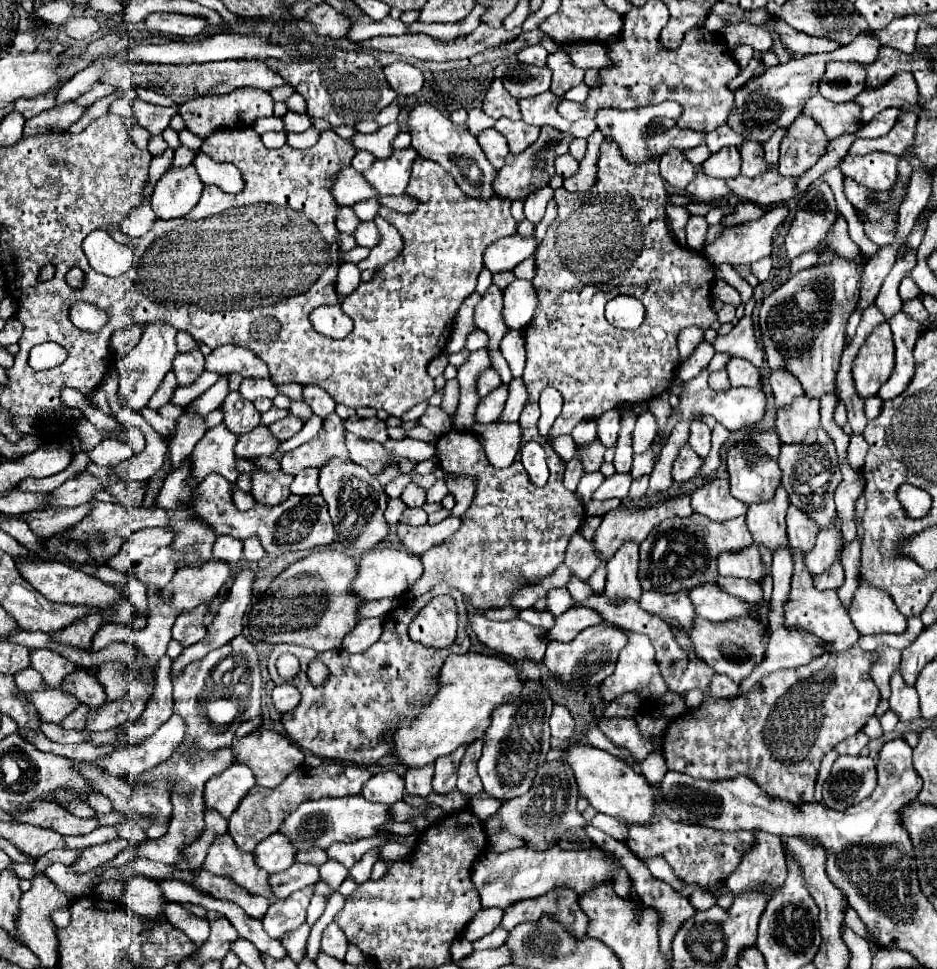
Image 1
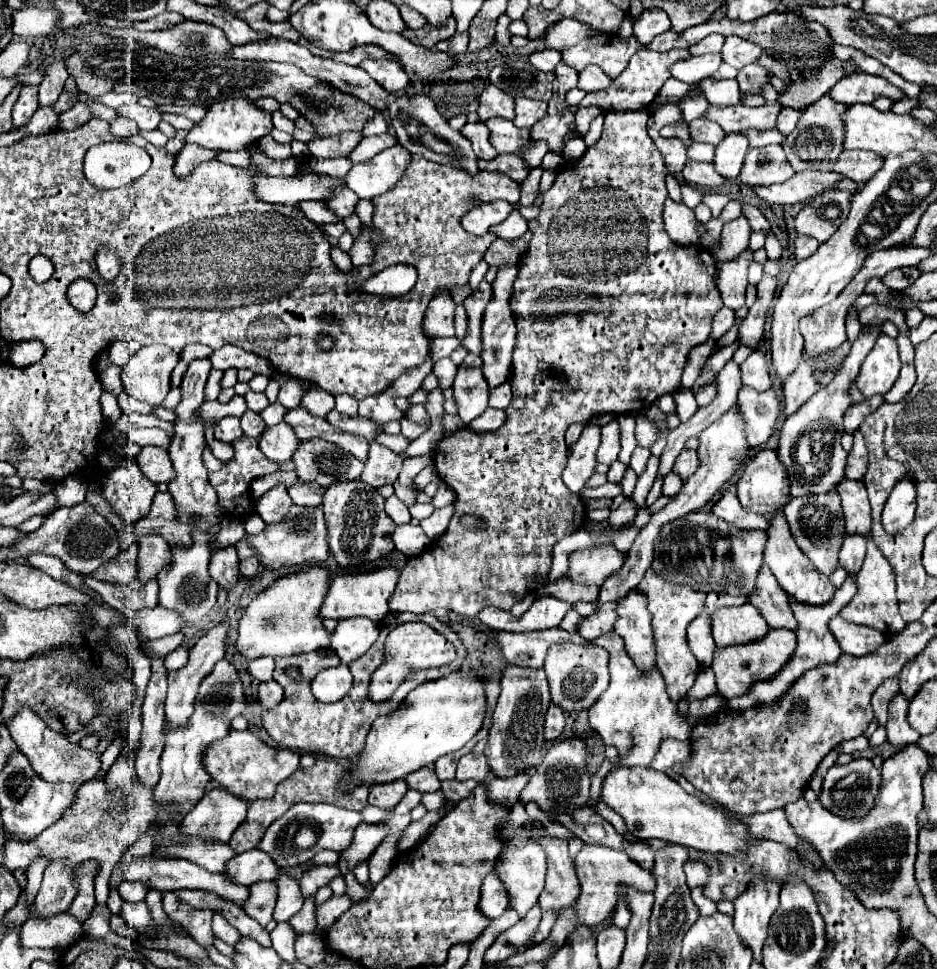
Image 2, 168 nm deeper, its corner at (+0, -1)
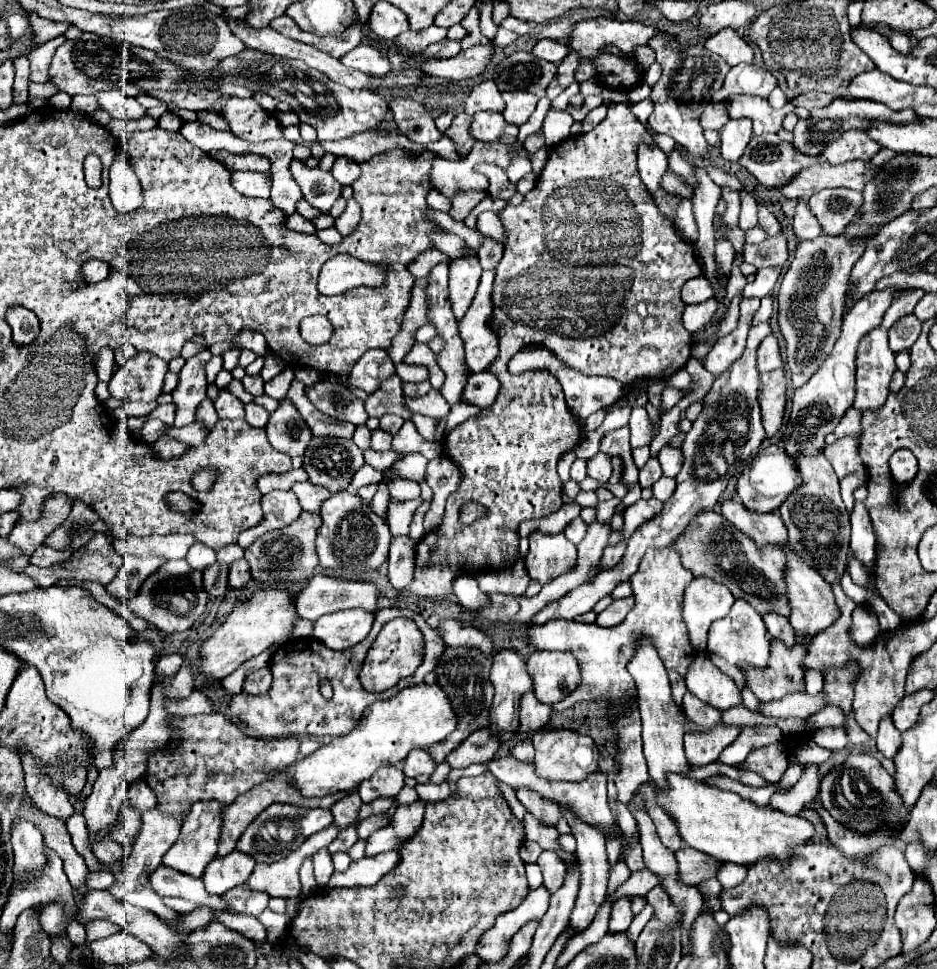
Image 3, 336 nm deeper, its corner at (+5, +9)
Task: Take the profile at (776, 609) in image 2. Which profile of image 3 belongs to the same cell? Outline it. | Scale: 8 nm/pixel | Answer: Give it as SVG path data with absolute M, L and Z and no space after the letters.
M766 614L764 624L772 636L772 642L782 642L784 646L794 646L794 630L790 630L790 622L784 620L780 614Z

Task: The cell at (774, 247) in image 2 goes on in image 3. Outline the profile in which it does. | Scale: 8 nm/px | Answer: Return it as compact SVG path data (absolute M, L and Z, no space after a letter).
M760 268L756 272L756 280L752 284L746 284L744 288L744 296L756 296L762 298L766 294L772 292L776 280L780 276L780 268Z

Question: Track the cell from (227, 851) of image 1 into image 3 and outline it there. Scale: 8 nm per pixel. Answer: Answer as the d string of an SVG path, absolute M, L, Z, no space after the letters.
M90 872L86 880L88 880L86 882L88 888L104 888L104 890L108 890L116 882L116 876L106 874L106 872Z

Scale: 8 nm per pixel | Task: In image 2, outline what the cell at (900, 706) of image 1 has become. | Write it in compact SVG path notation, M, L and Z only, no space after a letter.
M897 694L889 702L889 720L887 720L887 740L893 746L907 746L919 740L919 732L911 728L907 720L909 700L903 694Z

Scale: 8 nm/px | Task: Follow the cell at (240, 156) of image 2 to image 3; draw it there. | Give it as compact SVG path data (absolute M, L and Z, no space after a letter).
M232 172L232 186L244 194L244 196L258 196L258 198L268 198L270 196L270 186L272 178L262 178L258 172Z

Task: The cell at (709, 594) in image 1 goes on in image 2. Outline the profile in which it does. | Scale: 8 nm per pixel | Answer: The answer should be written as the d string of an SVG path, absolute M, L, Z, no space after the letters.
M749 602L741 606L725 606L713 612L713 638L717 646L757 640L767 630L769 626L759 608Z

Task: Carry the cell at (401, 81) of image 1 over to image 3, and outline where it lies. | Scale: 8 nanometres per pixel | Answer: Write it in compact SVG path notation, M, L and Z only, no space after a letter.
M358 44L354 50L344 54L340 58L340 62L346 68L356 68L360 72L374 74L374 76L388 74L388 70L390 70L390 62L370 44Z

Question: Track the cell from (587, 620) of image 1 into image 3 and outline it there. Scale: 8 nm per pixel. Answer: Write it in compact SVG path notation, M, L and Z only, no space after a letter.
M634 596L622 598L622 600L614 600L602 614L598 614L596 624L600 626L618 626L620 622L624 622L626 614L634 608Z

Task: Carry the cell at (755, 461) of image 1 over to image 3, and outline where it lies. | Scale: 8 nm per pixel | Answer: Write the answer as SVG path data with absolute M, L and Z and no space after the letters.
M764 448L760 450L746 472L738 478L738 496L748 510L754 512L774 512L782 506L782 502L800 486L802 478L794 458L790 458L780 448Z

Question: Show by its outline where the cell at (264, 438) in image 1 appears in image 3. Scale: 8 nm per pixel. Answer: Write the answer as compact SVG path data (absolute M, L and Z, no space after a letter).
M288 398L280 402L274 414L270 414L266 434L270 438L270 444L288 456L304 456L312 440L308 424L302 420L300 412Z

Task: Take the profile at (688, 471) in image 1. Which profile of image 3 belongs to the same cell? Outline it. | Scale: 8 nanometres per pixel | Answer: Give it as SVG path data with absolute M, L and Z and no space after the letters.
M660 478L652 490L654 490L654 498L660 500L660 502L666 502L672 494L674 494L674 488L676 488L676 480L674 478Z

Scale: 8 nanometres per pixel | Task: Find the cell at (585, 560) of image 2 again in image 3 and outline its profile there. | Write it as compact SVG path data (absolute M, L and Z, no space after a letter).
M532 532L528 540L530 552L526 556L526 570L532 580L546 584L574 566L576 546L564 534Z

